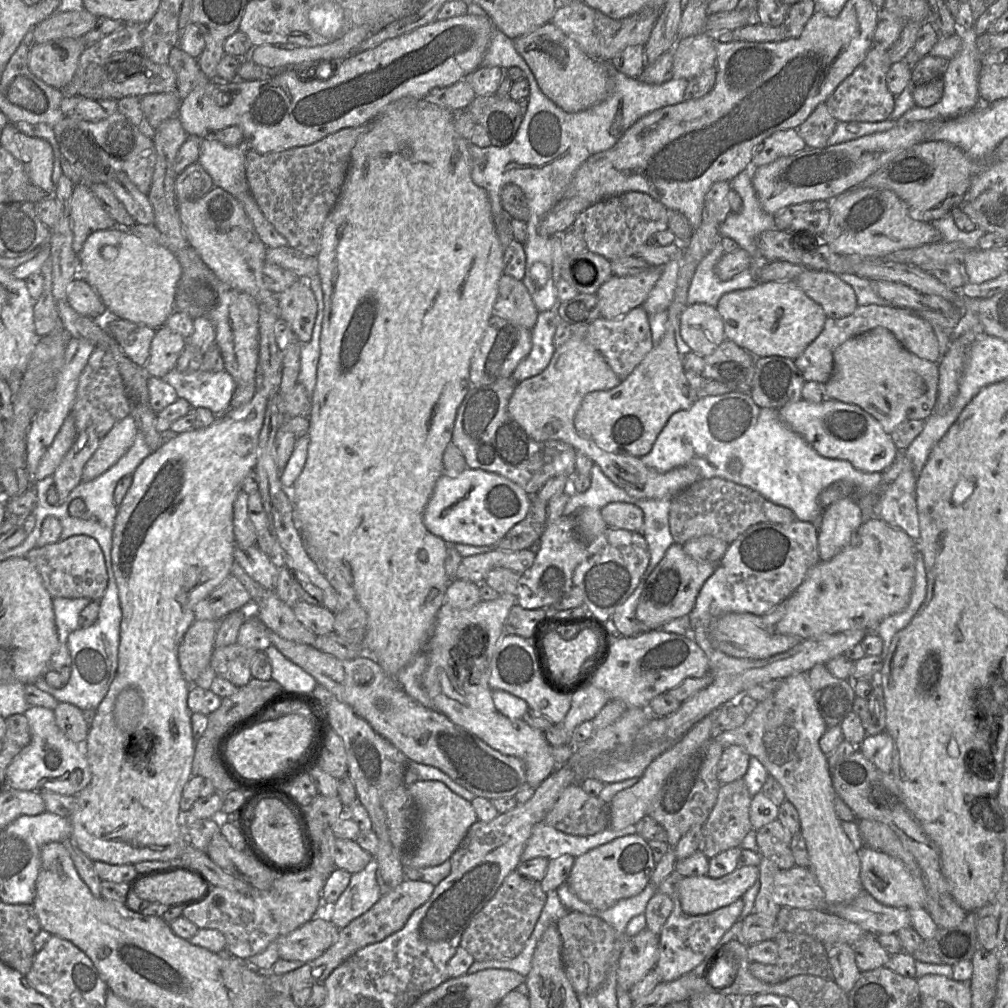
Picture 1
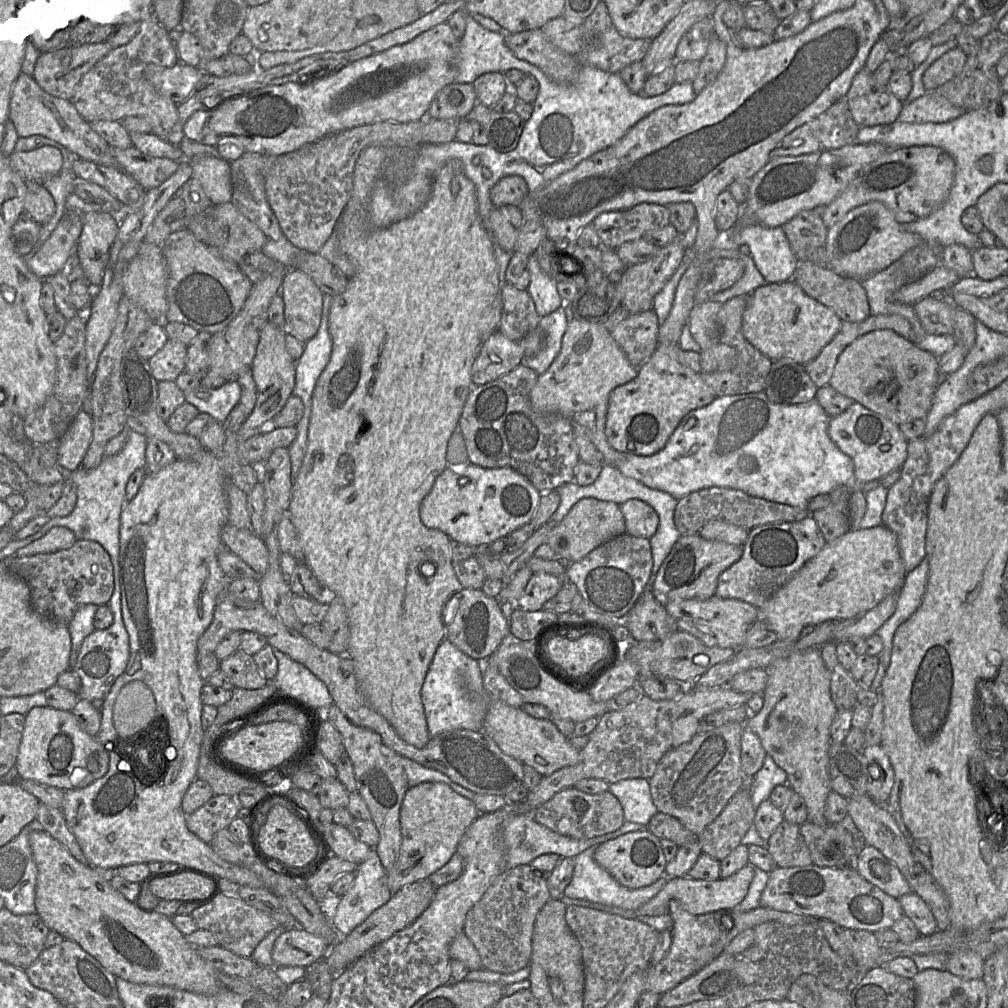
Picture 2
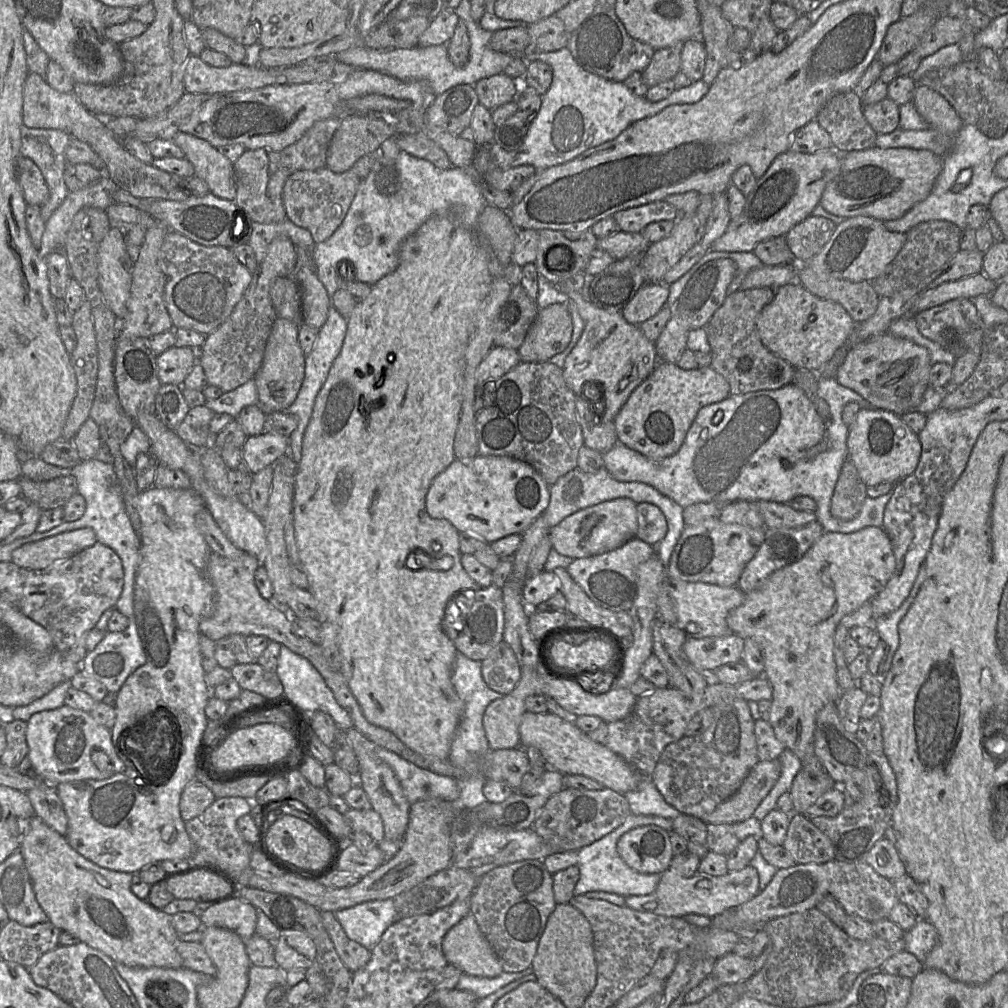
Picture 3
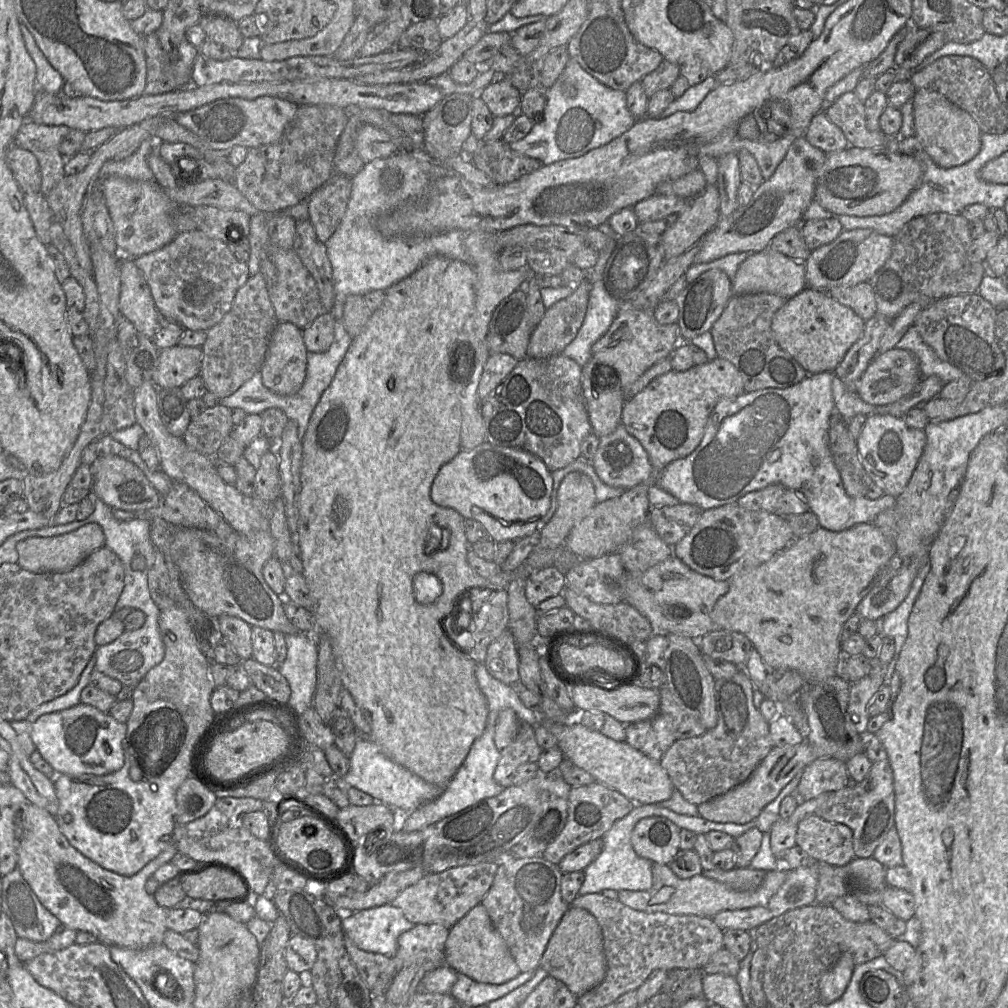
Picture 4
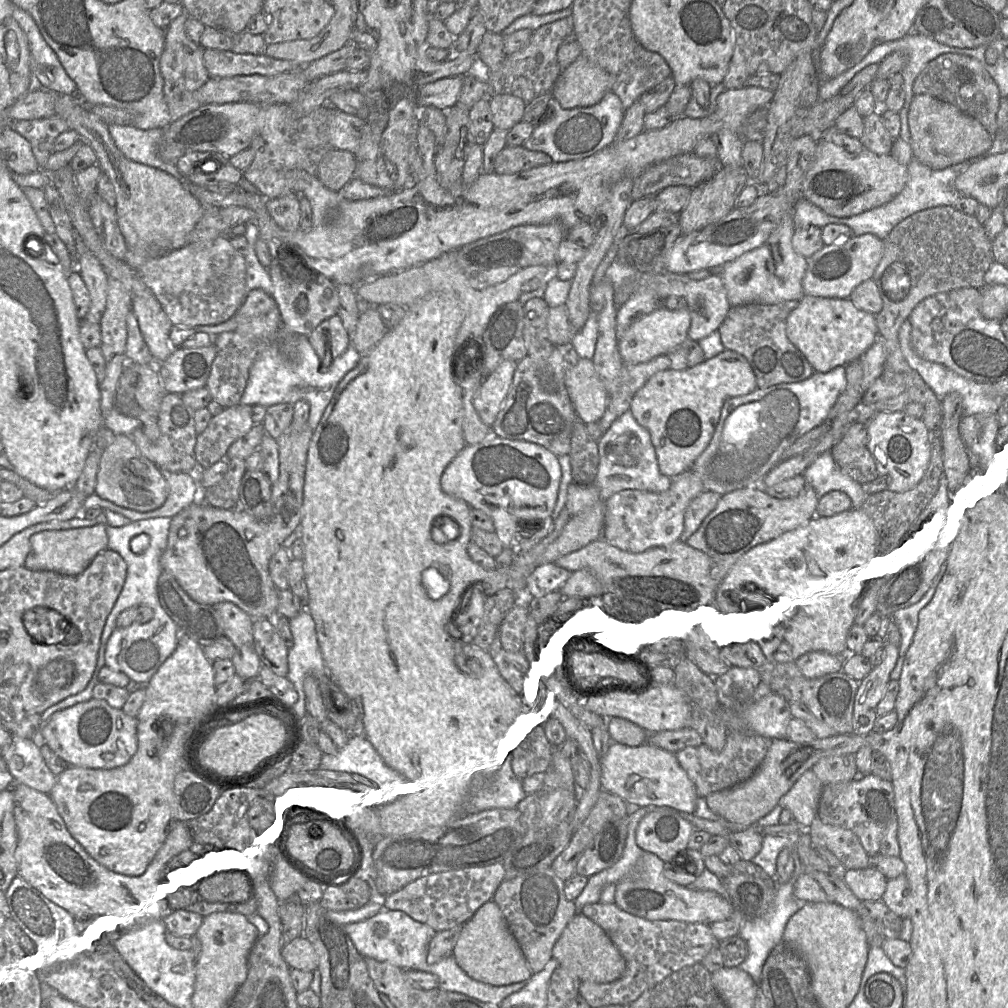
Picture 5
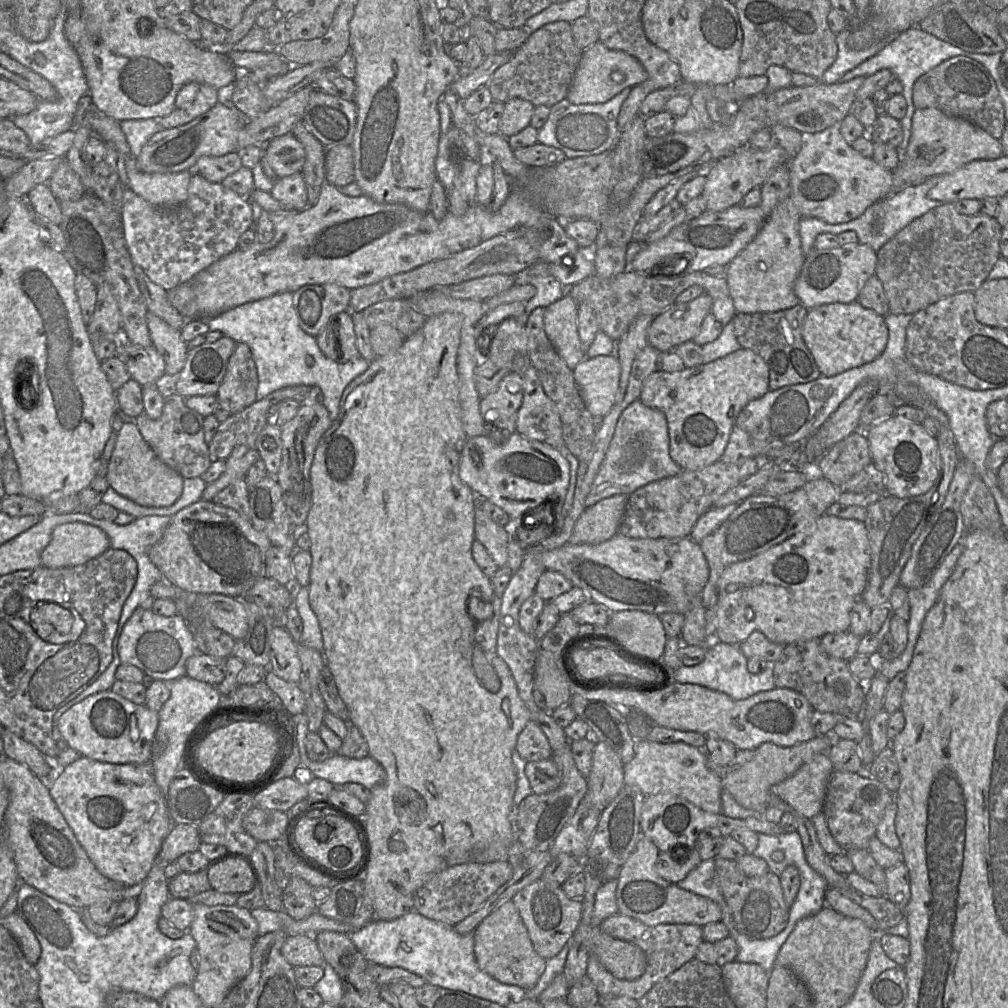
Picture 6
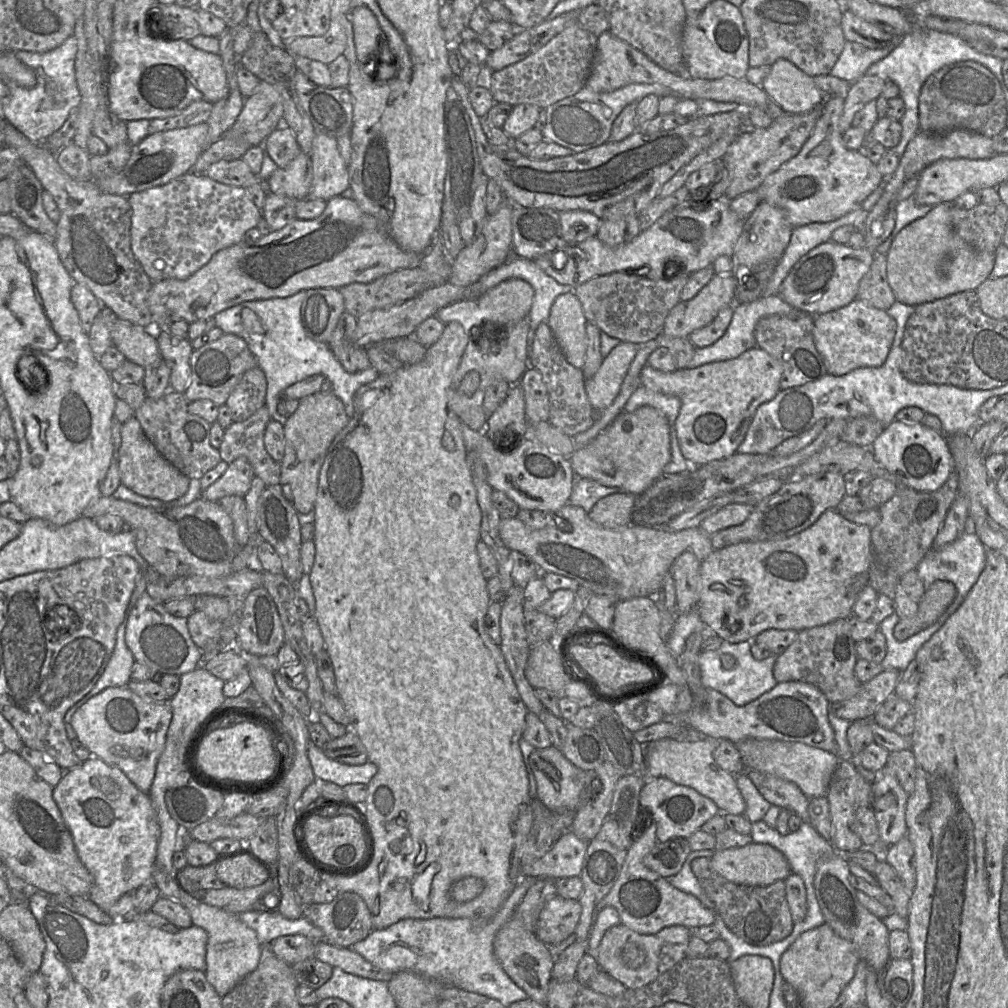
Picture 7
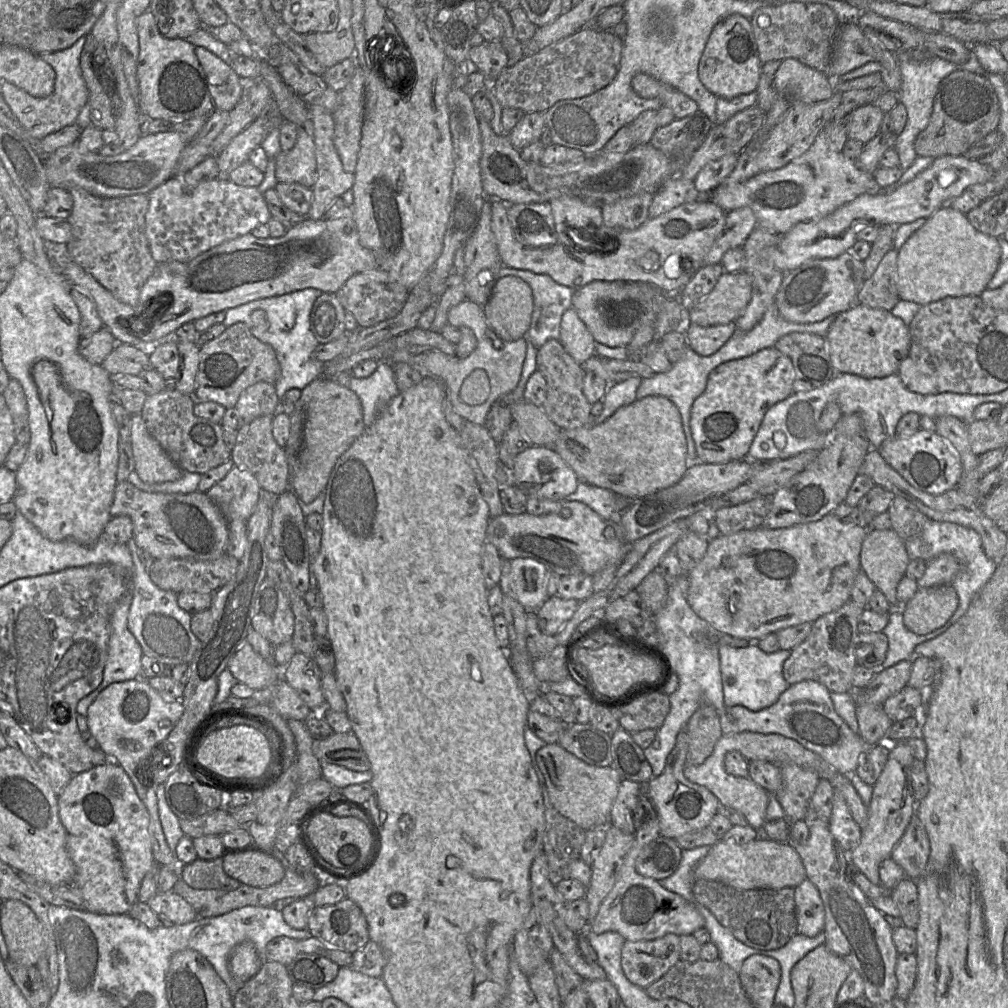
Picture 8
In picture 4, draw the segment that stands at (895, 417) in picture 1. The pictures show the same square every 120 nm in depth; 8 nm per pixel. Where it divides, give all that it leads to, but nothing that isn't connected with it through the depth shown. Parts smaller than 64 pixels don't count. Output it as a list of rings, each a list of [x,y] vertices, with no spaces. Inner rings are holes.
[[[897,347],[878,353],[857,381],[855,391],[867,403],[872,405],[888,405],[895,403],[909,394],[923,379],[917,356],[905,349]]]

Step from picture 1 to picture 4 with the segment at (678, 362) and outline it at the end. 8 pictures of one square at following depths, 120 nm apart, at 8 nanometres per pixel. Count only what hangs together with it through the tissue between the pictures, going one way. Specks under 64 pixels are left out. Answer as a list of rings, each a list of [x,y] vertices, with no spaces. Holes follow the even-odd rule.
[[[716,357],[685,371],[670,371],[652,380],[635,396],[626,399],[621,423],[643,445],[656,473],[671,461],[689,455],[700,443],[715,405],[744,391],[743,379],[730,361]]]

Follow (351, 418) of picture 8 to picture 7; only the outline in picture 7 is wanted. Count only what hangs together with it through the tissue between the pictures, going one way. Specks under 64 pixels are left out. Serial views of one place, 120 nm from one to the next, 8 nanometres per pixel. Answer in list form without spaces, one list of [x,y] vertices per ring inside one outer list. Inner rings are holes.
[[[320,391],[300,399],[297,410],[285,419],[285,455],[280,463],[280,484],[299,514],[308,514],[314,509],[319,474],[327,451],[349,421],[342,400],[333,392],[327,394]]]

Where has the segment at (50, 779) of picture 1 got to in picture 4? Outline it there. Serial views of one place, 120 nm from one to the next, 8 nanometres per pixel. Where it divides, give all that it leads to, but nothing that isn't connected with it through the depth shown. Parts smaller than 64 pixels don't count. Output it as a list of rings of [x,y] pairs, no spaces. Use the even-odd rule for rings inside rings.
[[[86,704],[40,716],[31,727],[31,739],[36,750],[59,774],[106,775],[120,770],[124,764],[123,740],[126,738],[126,723],[121,723],[108,713]]]

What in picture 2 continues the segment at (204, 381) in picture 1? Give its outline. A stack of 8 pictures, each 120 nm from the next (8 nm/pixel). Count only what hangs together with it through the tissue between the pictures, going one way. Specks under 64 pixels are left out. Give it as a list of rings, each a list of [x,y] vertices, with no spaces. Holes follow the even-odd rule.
[[[230,380],[217,389],[200,386],[194,391],[183,393],[185,402],[194,405],[200,413],[206,413],[223,424],[231,410],[240,404],[241,387],[236,380]]]

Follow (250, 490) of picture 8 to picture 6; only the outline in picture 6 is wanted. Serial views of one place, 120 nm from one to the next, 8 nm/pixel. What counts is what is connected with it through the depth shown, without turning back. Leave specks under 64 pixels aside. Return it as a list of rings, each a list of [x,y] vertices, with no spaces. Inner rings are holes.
[[[245,445],[235,447],[226,459],[226,470],[218,479],[206,485],[202,494],[202,500],[212,501],[228,485],[238,479],[245,478],[249,468],[259,458],[257,449],[252,449]]]

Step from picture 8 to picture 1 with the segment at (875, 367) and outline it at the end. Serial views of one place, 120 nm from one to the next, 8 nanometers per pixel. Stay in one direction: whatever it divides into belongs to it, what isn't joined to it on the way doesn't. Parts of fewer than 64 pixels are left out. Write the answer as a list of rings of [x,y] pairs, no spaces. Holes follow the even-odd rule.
[[[796,280],[758,282],[747,289],[724,294],[715,307],[723,320],[726,339],[757,358],[783,356],[794,360],[821,333],[828,318],[823,309],[804,293]]]

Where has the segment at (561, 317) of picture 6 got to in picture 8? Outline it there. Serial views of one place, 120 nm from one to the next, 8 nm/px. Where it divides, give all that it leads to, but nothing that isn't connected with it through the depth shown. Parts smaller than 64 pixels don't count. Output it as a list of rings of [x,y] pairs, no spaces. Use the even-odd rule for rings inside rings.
[[[573,307],[562,315],[559,341],[579,364],[596,355],[596,341]]]

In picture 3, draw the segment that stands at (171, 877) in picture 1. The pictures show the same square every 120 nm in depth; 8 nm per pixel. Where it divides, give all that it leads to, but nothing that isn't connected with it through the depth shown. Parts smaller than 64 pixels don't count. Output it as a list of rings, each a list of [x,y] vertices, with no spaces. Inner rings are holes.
[[[210,870],[172,877],[166,881],[167,890],[175,899],[191,899],[197,902],[232,894],[234,885],[223,875]]]

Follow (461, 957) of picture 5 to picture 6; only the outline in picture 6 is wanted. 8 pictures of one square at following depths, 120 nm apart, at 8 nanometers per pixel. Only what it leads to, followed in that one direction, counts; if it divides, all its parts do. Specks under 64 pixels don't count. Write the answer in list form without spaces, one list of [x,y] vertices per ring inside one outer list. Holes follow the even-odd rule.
[[[511,900],[488,915],[473,933],[474,954],[482,971],[504,984],[517,985],[525,990],[536,985],[545,970],[547,960],[535,951],[527,927]]]

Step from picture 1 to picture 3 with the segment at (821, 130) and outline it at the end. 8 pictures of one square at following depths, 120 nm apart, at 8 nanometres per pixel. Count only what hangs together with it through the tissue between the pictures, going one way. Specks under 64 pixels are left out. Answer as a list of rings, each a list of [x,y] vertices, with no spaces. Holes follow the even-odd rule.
[[[857,90],[832,96],[816,117],[830,135],[838,153],[875,147],[877,133],[863,115],[862,94]]]

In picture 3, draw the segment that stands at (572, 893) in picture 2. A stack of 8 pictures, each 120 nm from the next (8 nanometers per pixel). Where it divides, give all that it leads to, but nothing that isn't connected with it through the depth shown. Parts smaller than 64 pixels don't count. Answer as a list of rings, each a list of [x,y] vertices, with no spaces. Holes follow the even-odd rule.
[[[630,814],[622,825],[611,833],[578,850],[577,867],[580,871],[579,880],[574,888],[574,897],[588,892],[604,891],[628,897],[633,895],[648,895],[655,891],[661,874],[643,874],[629,867],[617,851],[619,839],[634,828],[657,825],[667,831],[672,831],[673,820],[660,816]]]

